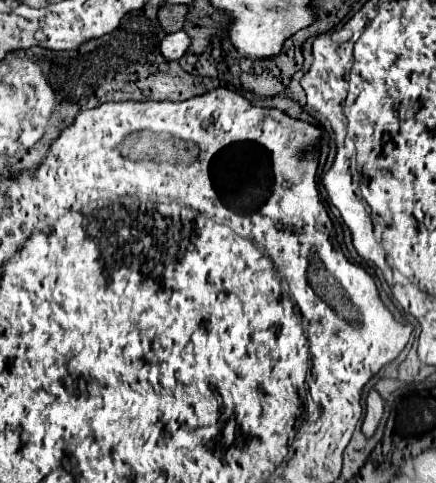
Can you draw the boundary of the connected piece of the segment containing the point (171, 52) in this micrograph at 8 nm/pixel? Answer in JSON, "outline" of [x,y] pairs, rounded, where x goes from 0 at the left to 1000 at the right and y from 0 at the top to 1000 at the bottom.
{"outline":[[[415,60],[415,64],[401,64],[401,68],[388,68],[374,89],[369,89],[369,110],[378,122],[397,126],[397,122],[415,122],[424,114],[424,106],[433,101],[438,93],[438,77]]]}

